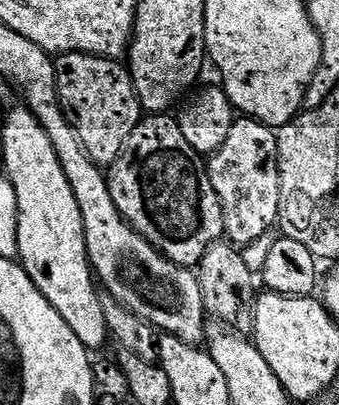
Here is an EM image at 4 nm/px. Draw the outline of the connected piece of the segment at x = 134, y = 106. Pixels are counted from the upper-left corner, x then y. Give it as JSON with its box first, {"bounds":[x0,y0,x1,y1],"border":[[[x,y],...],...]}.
{"bounds":[56,53,143,167],"border":[[[67,53],[56,62],[57,98],[61,101],[61,107],[65,111],[65,116],[69,118],[70,125],[77,131],[82,149],[98,167],[109,167],[117,160],[128,142],[128,137],[143,120],[143,101],[138,90],[137,93],[133,90],[128,75],[119,66],[108,65],[105,61],[108,60],[84,53]]]}

